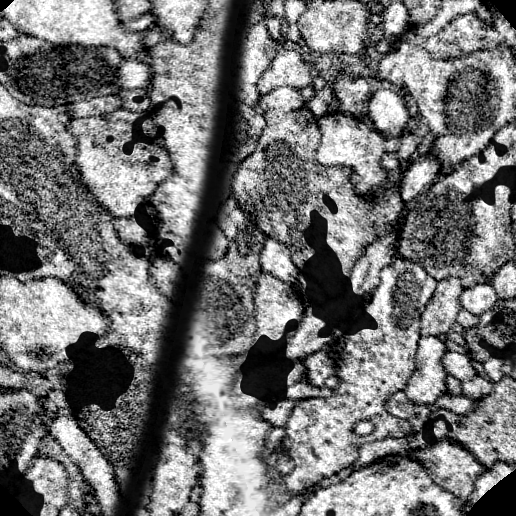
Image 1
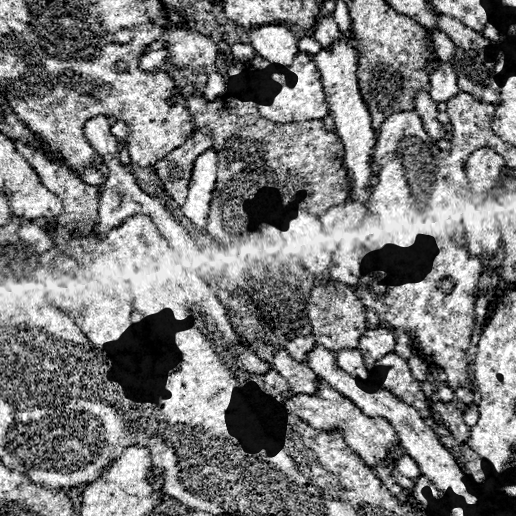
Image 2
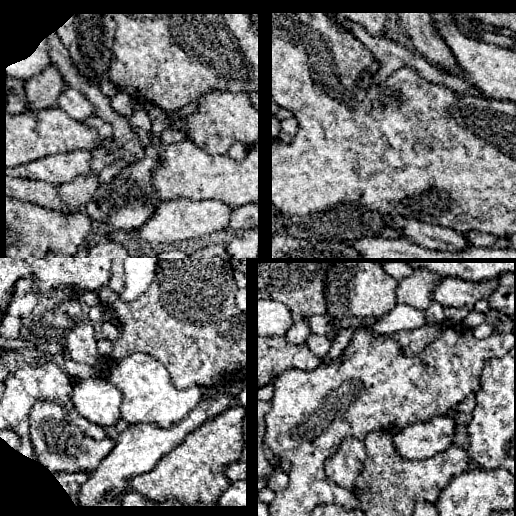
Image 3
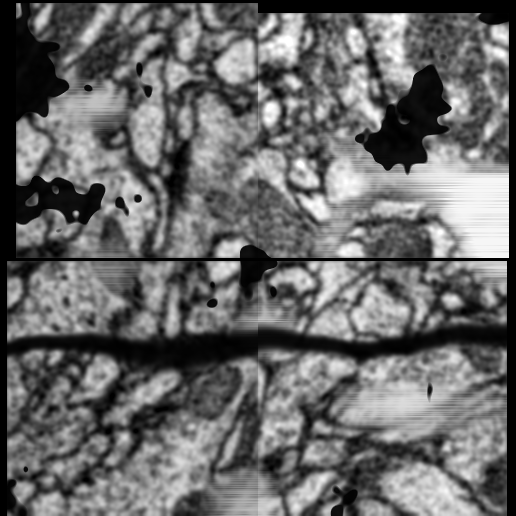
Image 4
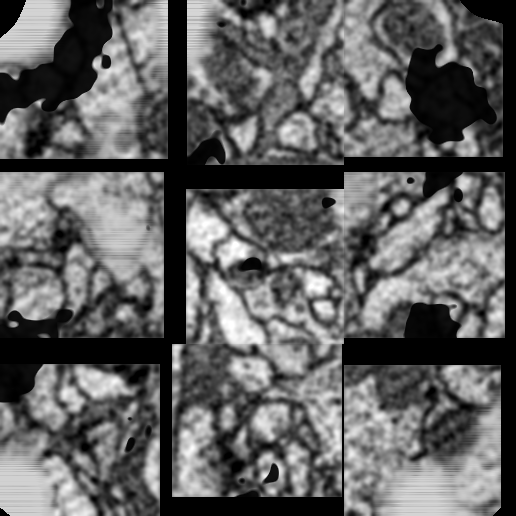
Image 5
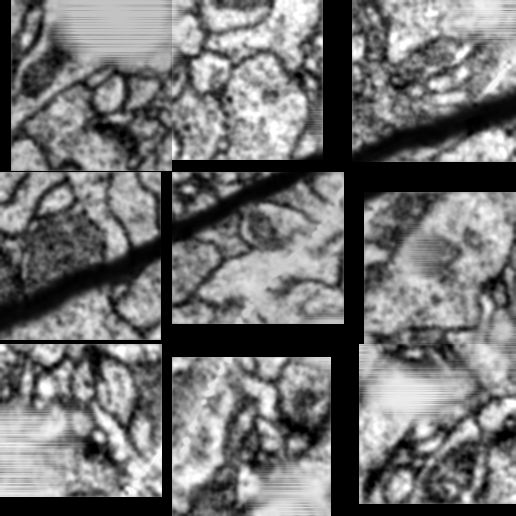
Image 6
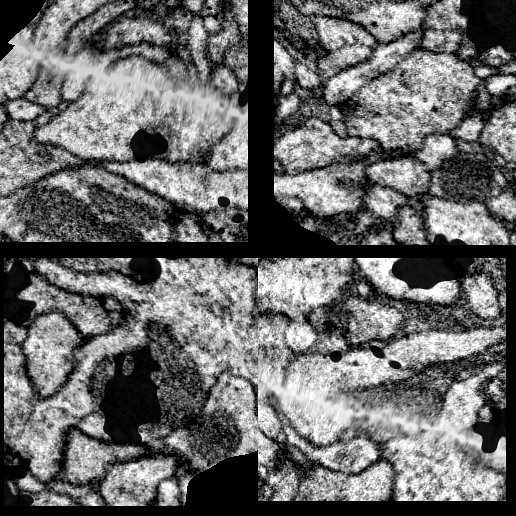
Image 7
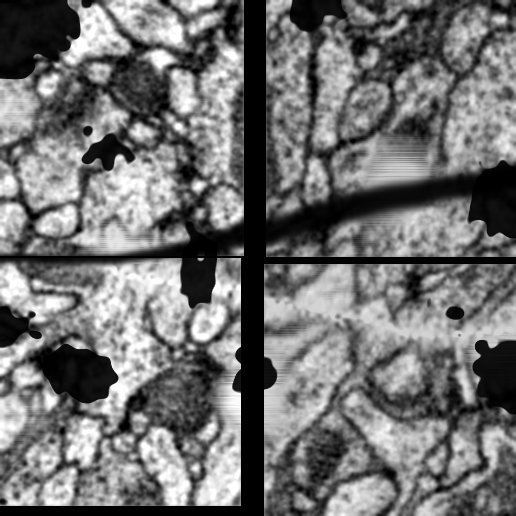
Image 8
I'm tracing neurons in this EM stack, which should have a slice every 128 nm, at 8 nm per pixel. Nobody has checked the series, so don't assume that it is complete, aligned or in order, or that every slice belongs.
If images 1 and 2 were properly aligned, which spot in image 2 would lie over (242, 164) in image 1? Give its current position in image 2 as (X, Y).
(210, 181)

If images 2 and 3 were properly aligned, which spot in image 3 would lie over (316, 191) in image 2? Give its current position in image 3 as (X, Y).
(236, 337)

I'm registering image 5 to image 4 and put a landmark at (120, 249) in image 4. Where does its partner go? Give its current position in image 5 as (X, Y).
(382, 324)

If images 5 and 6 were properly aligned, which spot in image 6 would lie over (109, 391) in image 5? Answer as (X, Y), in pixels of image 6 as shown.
(281, 418)

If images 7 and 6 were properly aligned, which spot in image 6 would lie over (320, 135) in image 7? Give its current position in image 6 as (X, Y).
(295, 21)

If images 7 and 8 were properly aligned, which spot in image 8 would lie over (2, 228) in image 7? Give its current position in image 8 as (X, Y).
(426, 71)

